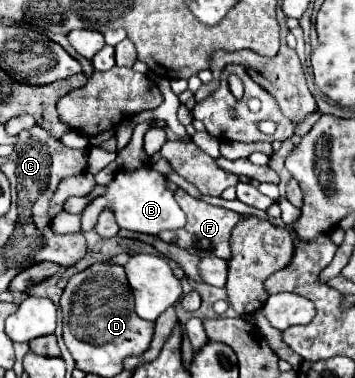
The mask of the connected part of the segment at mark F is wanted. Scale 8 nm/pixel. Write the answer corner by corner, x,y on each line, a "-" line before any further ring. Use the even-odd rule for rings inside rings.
177,189
175,191
175,201
179,203
179,207
185,211
187,215
187,223
183,229
175,229
175,231
161,231
159,239
163,239
165,243
173,243
179,245
181,249
199,255
199,257
219,257
219,259
231,259
231,247
229,247
229,239
231,239
231,231
233,227
241,221
241,215
235,211
227,210
223,207
211,205
205,201
197,201
191,195
187,195
187,191

